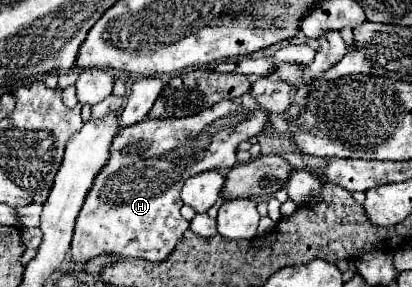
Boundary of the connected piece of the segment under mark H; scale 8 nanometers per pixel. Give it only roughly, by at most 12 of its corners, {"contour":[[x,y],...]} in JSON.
{"contour":[[223,100],[119,128],[75,222],[75,266],[165,260],[185,180],[269,118]]}

